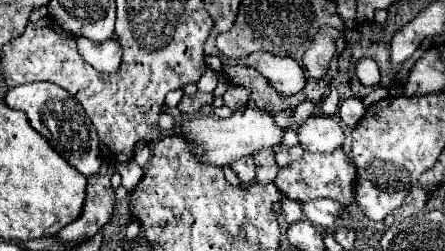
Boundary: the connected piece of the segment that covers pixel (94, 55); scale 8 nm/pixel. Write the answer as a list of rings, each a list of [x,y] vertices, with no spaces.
[[[78,37],[76,39],[78,53],[86,63],[90,63],[100,73],[114,73],[120,67],[122,49],[116,39],[108,39],[104,43],[94,43],[90,39]]]

